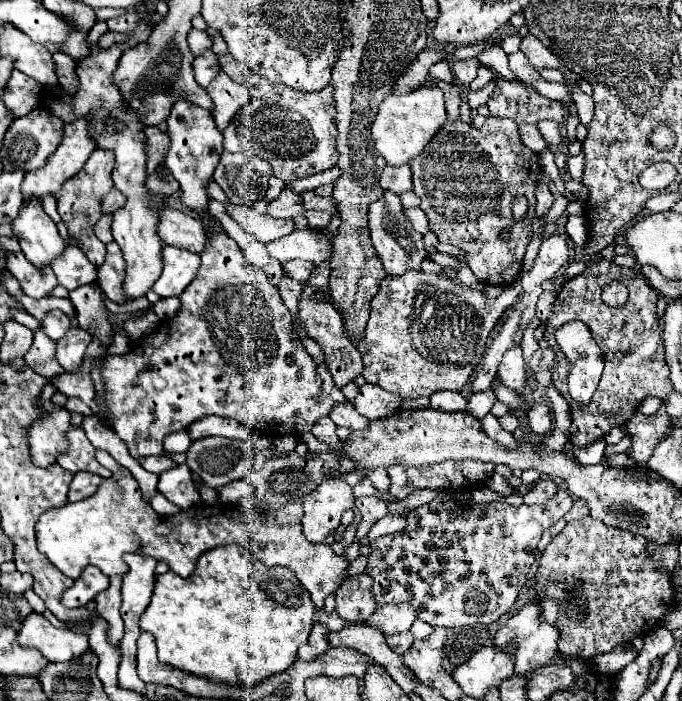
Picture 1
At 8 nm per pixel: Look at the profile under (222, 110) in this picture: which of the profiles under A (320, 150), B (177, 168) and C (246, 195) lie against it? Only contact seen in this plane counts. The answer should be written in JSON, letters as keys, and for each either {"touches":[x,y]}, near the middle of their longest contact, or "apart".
{"A":{"touches":[246,89]},"B":{"touches":[214,122]},"C":"apart"}

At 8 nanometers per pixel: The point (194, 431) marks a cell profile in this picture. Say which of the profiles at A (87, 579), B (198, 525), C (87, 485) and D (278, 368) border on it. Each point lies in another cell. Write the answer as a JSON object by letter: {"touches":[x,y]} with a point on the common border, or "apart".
{"A":"apart","B":"apart","C":"apart","D":{"touches":[221,416]}}

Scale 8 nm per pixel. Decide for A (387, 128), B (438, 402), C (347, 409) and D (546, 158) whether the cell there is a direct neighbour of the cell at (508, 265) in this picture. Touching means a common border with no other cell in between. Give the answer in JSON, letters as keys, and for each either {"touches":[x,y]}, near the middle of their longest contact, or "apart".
{"A":{"touches":[428,142]},"B":"apart","C":"apart","D":{"touches":[540,165]}}

